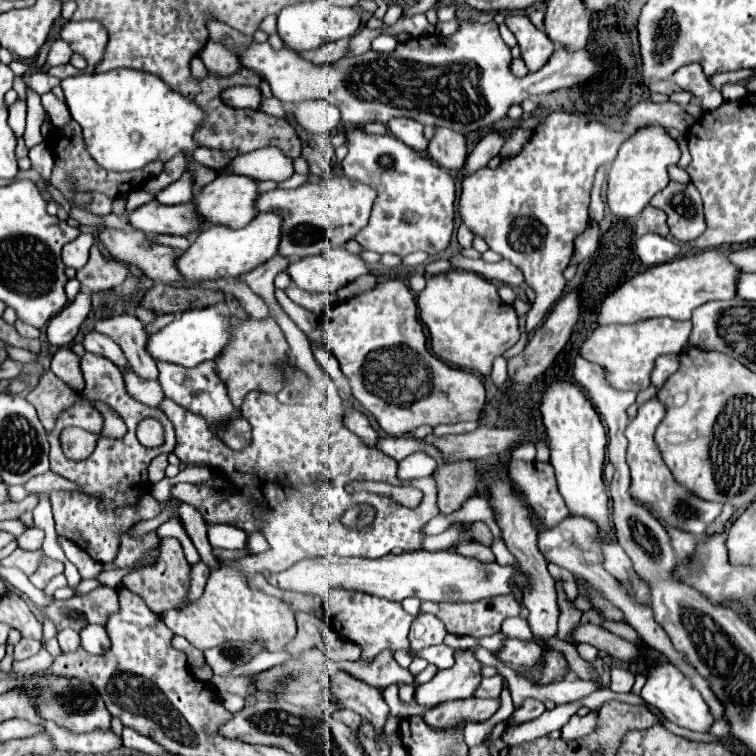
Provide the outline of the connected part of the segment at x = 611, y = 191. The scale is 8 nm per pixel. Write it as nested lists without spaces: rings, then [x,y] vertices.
[[[646,127],[636,131],[620,147],[616,159],[610,165],[608,173],[608,209],[618,219],[634,219],[650,203],[650,199],[666,187],[668,183],[668,165],[678,163],[680,149],[678,143],[666,133],[664,127]]]

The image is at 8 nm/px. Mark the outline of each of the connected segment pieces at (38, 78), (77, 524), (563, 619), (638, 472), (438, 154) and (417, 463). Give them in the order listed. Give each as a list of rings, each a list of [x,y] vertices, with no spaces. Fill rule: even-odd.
[[[30,73],[30,75],[24,75],[24,83],[28,85],[28,87],[32,87],[38,95],[42,95],[42,93],[48,93],[48,91],[52,91],[52,87],[56,87],[58,83],[60,83],[60,79],[56,79],[56,77],[50,77],[48,73]]]
[[[50,491],[50,505],[56,521],[56,533],[64,535],[78,547],[82,547],[94,561],[114,561],[118,553],[118,535],[136,521],[156,517],[162,507],[152,495],[142,495],[138,507],[124,507],[120,511],[100,511],[98,499],[78,491]]]
[[[556,587],[556,589],[558,589],[558,605],[560,605],[558,637],[560,637],[560,639],[566,639],[568,643],[572,643],[572,645],[576,647],[578,643],[574,643],[574,637],[572,637],[572,635],[574,635],[574,629],[576,629],[576,625],[578,625],[582,613],[576,611],[576,609],[568,603],[568,597],[566,597],[566,593],[560,591],[560,587]]]
[[[654,395],[644,405],[638,407],[638,415],[626,427],[626,439],[628,439],[626,459],[630,465],[630,473],[632,473],[630,495],[632,495],[632,499],[650,505],[670,525],[680,527],[684,531],[692,531],[694,535],[702,537],[706,533],[706,527],[720,515],[722,503],[714,503],[714,501],[708,503],[708,501],[702,501],[698,497],[692,497],[686,493],[686,489],[682,489],[674,481],[672,473],[668,471],[668,467],[662,461],[662,455],[654,443],[654,431],[656,431],[658,423],[664,419],[664,415],[666,415],[664,403],[660,403],[658,395]]]
[[[438,127],[434,139],[430,141],[428,153],[438,165],[458,173],[460,167],[464,167],[464,159],[468,157],[468,143],[464,135]]]
[[[412,453],[408,455],[406,459],[402,459],[398,463],[398,475],[402,481],[408,481],[408,479],[420,479],[420,477],[428,477],[434,473],[436,461],[426,455],[426,453]]]

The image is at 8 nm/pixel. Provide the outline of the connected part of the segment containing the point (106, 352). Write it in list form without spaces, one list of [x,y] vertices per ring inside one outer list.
[[[94,331],[94,333],[88,333],[88,335],[84,337],[84,347],[86,347],[86,351],[96,353],[96,355],[102,355],[102,357],[110,359],[112,363],[116,363],[116,367],[120,369],[122,375],[126,373],[128,361],[126,361],[126,357],[124,357],[122,349],[120,349],[110,337],[106,337],[106,335],[102,335],[102,333],[96,333],[96,331]]]

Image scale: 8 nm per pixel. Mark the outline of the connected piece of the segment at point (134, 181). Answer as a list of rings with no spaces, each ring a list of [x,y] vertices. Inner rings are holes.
[[[70,119],[66,123],[66,127],[62,129],[54,129],[52,135],[46,139],[52,155],[54,155],[54,171],[52,171],[52,187],[56,187],[66,201],[72,201],[72,195],[76,195],[76,191],[98,191],[104,193],[108,197],[116,197],[120,193],[130,193],[132,189],[136,189],[140,183],[160,175],[160,163],[148,163],[148,167],[142,167],[140,171],[126,171],[126,173],[112,173],[112,171],[104,171],[96,161],[92,161],[92,157],[86,151],[84,139],[82,139],[82,131],[80,125]],[[64,177],[76,177],[78,179],[78,187],[76,191],[72,191],[72,187],[64,187]]]

